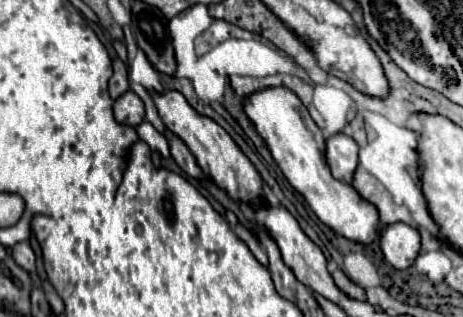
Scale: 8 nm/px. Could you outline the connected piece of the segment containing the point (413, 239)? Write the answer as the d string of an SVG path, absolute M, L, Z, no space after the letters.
M393 223L383 229L379 245L387 263L395 269L407 269L419 255L419 233L411 225Z

